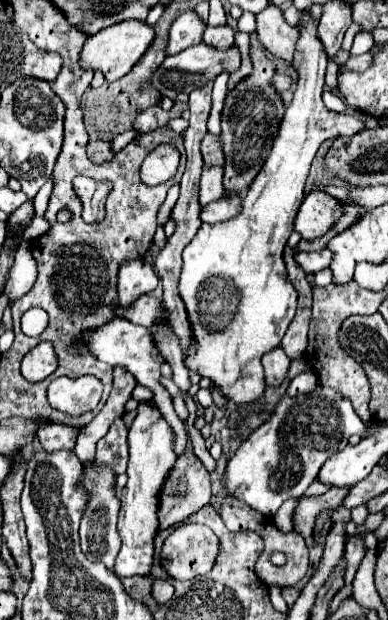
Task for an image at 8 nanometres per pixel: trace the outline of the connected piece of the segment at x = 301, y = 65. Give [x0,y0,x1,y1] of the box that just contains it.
[180,16,364,406]

